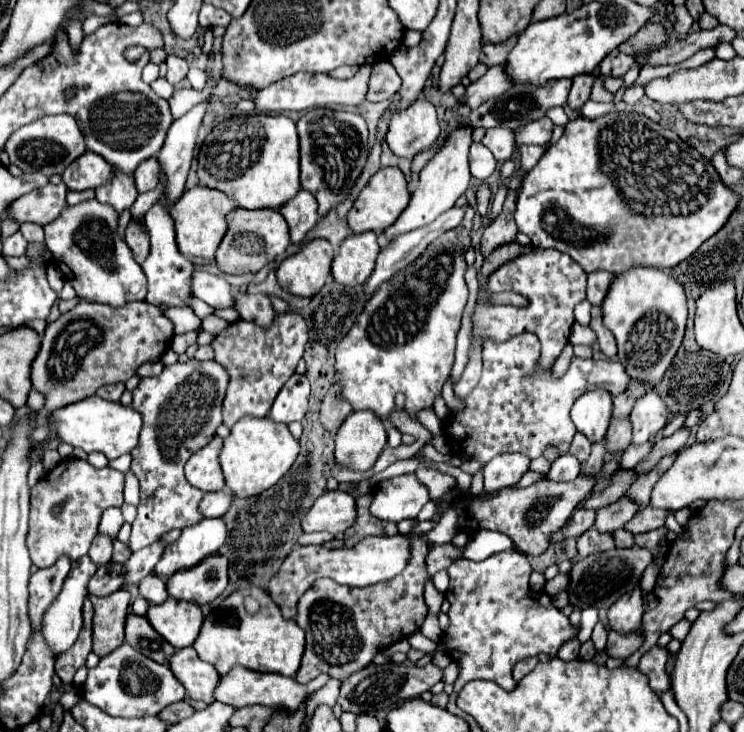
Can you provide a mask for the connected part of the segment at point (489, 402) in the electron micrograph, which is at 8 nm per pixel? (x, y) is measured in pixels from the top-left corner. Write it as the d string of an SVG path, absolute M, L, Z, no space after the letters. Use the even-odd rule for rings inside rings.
M517 334L507 342L487 338L483 344L483 374L479 384L461 398L463 408L451 408L443 422L451 454L461 460L477 460L485 466L491 458L505 452L521 452L539 458L547 448L565 454L575 436L569 420L573 402L587 390L605 388L611 396L627 388L629 376L619 360L585 360L573 356L569 372L555 378L553 372L539 372L541 344L535 334Z

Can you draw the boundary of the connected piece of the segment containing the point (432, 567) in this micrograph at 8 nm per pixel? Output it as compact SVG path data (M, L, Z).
M433 544L425 556L425 564L427 564L427 572L433 576L435 572L449 568L449 564L455 558L461 558L463 550L455 548L453 544Z

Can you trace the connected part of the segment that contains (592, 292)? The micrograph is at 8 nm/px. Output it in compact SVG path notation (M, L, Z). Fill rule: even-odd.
M591 272L587 274L587 300L591 304L601 304L607 296L607 288L611 284L613 274L607 272Z

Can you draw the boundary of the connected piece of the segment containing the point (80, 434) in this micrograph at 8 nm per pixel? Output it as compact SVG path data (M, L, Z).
M89 396L79 402L67 404L63 408L57 408L49 414L49 428L57 432L57 438L63 442L91 452L103 452L109 460L119 458L121 454L129 454L133 450L135 442L139 440L141 430L141 414L135 412L131 406L123 406L119 402L107 402L99 396Z

